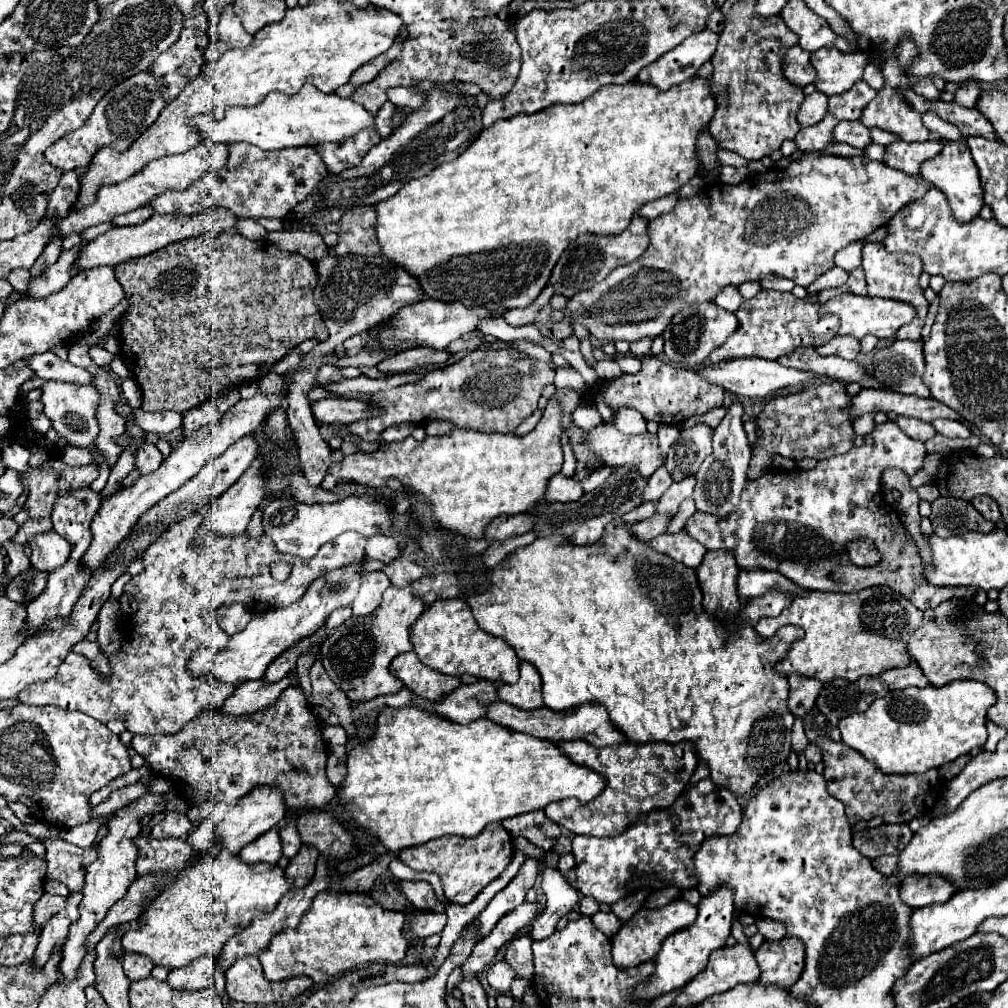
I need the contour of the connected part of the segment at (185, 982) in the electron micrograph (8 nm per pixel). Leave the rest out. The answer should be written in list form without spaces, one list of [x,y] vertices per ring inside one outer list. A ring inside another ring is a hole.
[[[202,956],[196,958],[190,966],[186,968],[178,968],[178,970],[170,970],[168,974],[168,986],[172,990],[188,990],[188,992],[196,992],[196,990],[204,990],[208,986],[212,986],[212,972],[214,972],[214,956]]]

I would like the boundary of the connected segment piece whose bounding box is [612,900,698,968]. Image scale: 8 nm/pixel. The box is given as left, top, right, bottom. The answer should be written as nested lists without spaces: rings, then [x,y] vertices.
[[[674,900],[674,902],[670,902],[662,908],[656,908],[656,910],[650,910],[650,908],[638,910],[612,938],[612,958],[614,958],[616,966],[630,968],[630,966],[652,960],[658,954],[662,940],[668,938],[670,934],[694,924],[696,916],[698,916],[698,908],[688,904],[686,900]]]

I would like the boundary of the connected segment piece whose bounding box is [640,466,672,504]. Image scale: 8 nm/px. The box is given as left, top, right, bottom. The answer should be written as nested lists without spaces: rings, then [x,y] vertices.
[[[660,466],[646,482],[646,486],[642,488],[642,494],[640,494],[640,502],[658,502],[660,496],[668,490],[668,486],[672,484],[672,478],[670,474],[666,472],[664,466]]]

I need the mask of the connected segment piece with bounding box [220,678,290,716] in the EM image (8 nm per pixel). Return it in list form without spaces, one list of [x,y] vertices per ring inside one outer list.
[[[284,678],[282,682],[276,682],[274,686],[266,686],[266,682],[246,682],[246,686],[238,686],[232,696],[226,698],[220,712],[224,716],[244,716],[258,712],[262,708],[272,706],[282,690],[290,686],[290,680]]]

